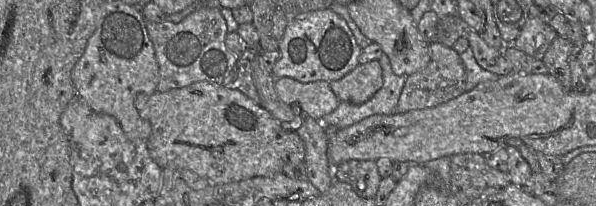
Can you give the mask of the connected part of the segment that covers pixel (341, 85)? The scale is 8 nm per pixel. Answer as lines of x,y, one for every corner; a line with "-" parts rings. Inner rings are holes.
378,60
358,64
339,80
329,86
340,102
360,105
368,101
382,86
382,69

